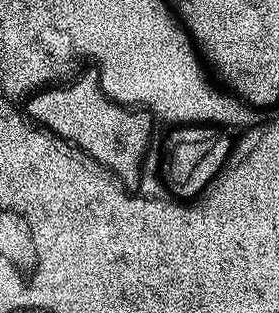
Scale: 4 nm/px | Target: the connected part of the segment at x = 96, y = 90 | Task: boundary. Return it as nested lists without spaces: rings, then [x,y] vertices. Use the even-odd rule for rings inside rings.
[[[97,76],[82,77],[63,89],[58,88],[47,87],[33,94],[25,102],[25,116],[76,148],[83,149],[91,159],[117,175],[128,191],[141,190],[142,162],[146,159],[156,124],[151,110],[119,105],[106,96]]]

